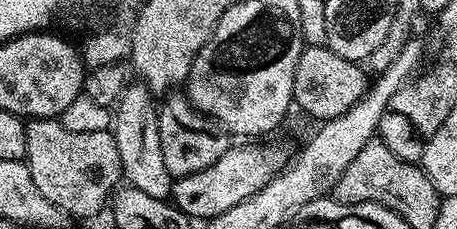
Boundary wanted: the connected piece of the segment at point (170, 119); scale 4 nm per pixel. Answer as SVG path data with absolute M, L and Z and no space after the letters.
M175 90L162 101L159 113L159 133L161 134L161 154L165 158L165 166L173 178L197 174L217 162L221 154L225 154L229 147L229 133L226 128L222 128L215 120L210 120L204 112L198 112L187 99L182 91Z

